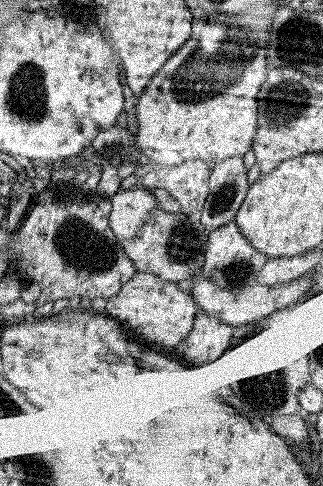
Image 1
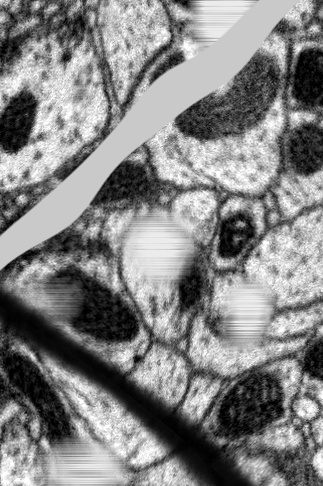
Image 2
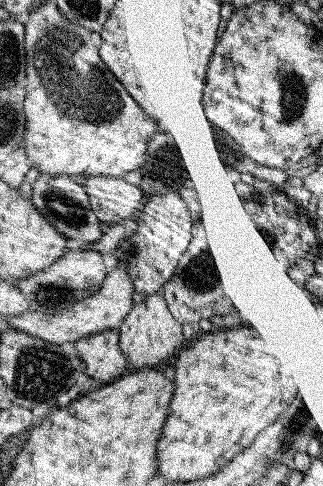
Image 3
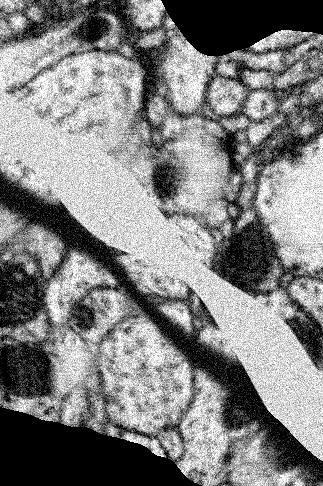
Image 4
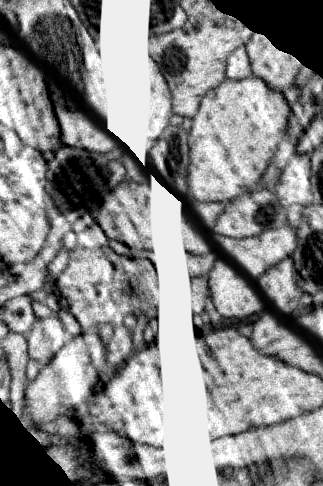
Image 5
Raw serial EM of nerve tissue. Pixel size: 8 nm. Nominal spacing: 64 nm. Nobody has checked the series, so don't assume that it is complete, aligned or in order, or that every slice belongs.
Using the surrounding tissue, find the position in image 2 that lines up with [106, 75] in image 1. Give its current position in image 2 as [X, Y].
[91, 87]

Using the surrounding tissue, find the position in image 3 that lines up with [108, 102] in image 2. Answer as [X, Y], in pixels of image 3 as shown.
[209, 98]

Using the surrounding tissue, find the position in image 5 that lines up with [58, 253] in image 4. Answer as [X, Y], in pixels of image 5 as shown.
[268, 281]

